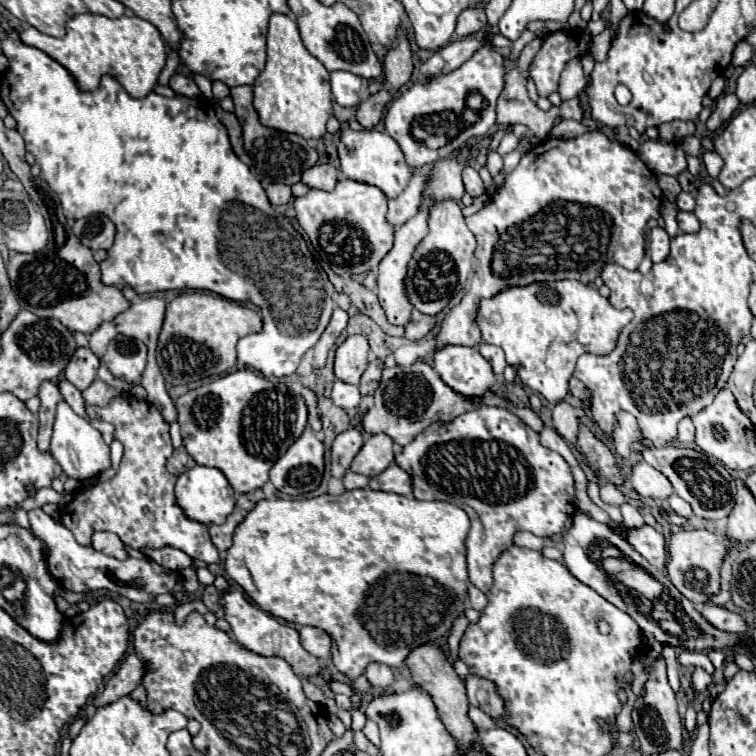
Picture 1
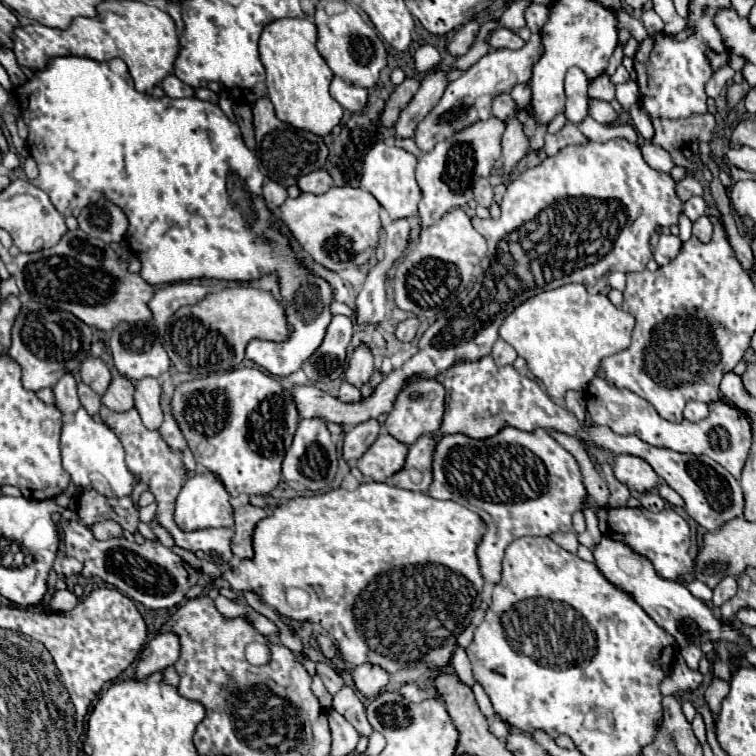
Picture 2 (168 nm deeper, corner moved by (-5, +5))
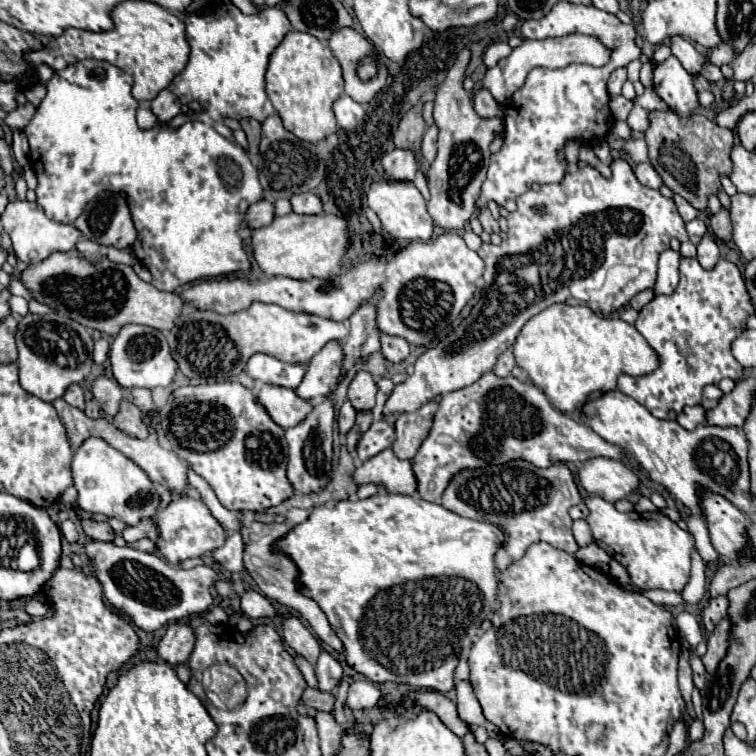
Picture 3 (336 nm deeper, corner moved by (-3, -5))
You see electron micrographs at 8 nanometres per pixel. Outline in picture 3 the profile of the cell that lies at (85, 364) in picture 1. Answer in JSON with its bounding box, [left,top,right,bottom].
[92,376,124,418]

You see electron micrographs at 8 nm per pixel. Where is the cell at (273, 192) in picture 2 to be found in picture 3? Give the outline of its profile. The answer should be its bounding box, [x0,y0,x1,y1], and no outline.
[244,200,274,230]

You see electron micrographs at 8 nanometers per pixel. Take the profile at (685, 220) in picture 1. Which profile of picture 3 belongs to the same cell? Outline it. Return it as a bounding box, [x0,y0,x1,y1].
[698,234,720,270]

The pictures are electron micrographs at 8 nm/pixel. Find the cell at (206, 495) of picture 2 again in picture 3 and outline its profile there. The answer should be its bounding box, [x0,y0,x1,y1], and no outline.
[154,496,226,566]

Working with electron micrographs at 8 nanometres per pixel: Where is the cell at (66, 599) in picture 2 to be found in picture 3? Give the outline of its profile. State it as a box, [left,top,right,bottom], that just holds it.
[24,598,48,618]

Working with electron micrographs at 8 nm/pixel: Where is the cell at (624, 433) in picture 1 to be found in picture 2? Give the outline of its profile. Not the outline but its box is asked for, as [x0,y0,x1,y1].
[586,376,752,478]

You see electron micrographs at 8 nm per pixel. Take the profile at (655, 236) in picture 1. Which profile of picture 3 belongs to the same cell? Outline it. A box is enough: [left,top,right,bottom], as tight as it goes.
[654,250,680,294]

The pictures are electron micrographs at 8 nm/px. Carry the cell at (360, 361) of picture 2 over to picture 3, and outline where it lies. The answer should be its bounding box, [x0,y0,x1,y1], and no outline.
[348,372,376,412]

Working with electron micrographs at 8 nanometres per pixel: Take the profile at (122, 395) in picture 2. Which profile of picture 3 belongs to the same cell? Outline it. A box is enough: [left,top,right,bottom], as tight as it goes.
[112,400,148,438]

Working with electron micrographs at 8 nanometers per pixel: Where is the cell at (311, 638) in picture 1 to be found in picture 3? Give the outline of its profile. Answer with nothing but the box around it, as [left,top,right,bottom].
[316,650,342,692]

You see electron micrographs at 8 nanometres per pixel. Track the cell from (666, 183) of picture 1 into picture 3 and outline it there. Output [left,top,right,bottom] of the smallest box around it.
[672,194,698,222]

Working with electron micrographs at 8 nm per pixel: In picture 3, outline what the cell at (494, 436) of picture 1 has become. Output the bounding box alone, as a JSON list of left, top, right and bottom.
[440,460,582,570]

